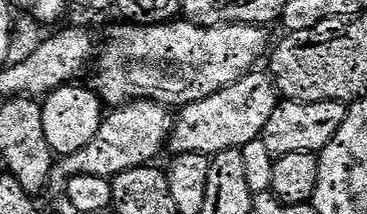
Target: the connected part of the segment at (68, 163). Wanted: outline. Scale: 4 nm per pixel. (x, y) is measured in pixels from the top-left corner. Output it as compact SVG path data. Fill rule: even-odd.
M134 100L114 107L110 112L113 113L102 119L95 138L91 138L83 150L54 163L52 175L56 179L65 182L72 176L97 176L101 180L109 180L127 170L143 168L156 161L153 159L164 150L165 139L173 128L169 121L170 113L156 100Z

